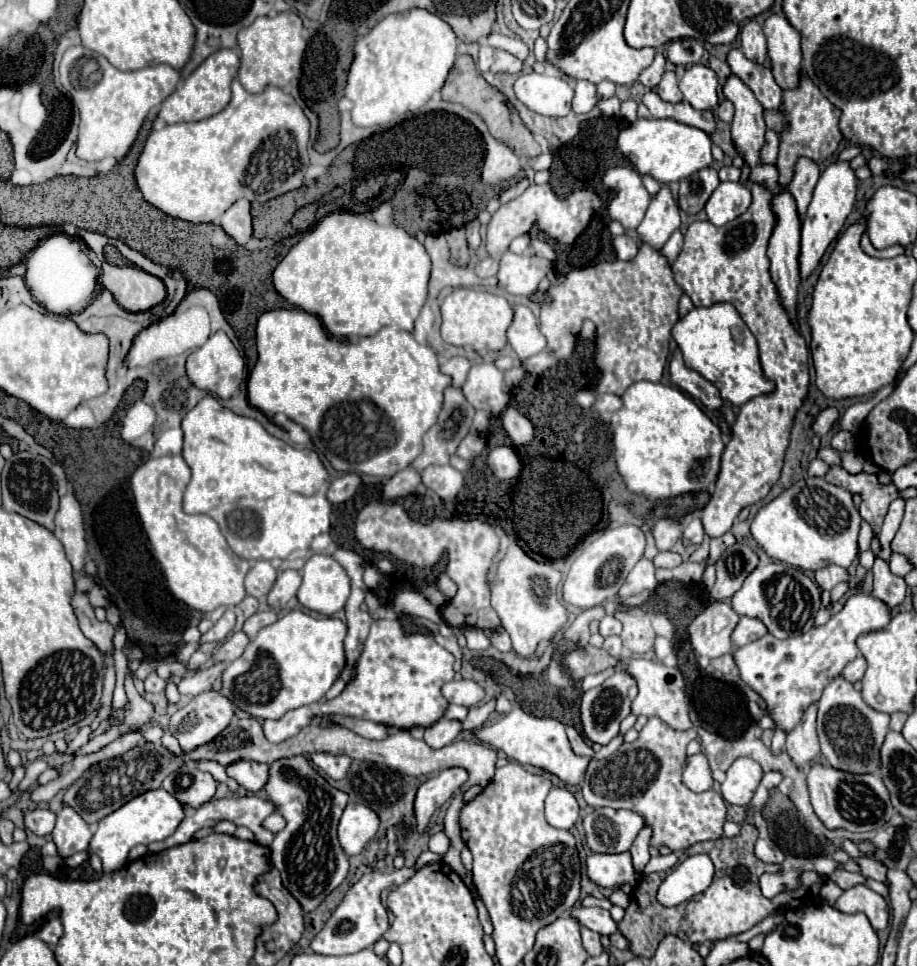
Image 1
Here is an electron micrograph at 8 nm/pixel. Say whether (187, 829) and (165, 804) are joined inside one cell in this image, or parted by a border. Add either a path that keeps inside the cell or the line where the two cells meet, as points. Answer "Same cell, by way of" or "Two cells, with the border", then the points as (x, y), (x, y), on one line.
Two cells, with the border (148, 847), (150, 844), (162, 842), (162, 840), (172, 836), (182, 823), (182, 820), (184, 820), (187, 808)

